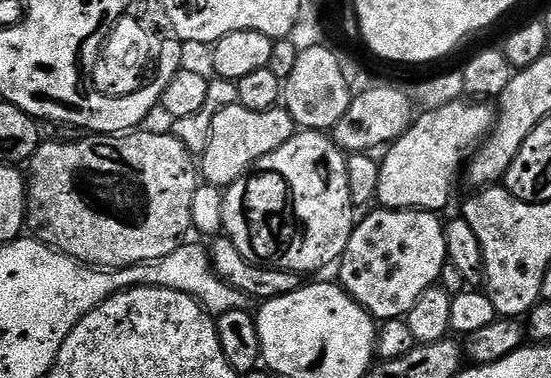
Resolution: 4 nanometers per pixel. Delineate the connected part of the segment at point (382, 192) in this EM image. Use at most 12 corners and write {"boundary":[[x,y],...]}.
{"boundary":[[422,112],[380,158],[386,209],[441,211],[495,113]]}

